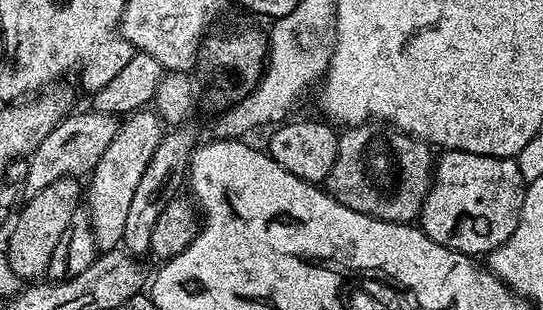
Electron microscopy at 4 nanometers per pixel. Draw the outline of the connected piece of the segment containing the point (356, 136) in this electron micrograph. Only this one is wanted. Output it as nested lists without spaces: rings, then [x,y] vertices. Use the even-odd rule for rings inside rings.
[[[379,120],[363,122],[361,126],[349,126],[343,132],[345,134],[339,135],[340,143],[334,168],[330,168],[326,179],[326,189],[332,198],[346,208],[354,208],[354,212],[369,214],[370,217],[383,222],[408,224],[419,219],[422,204],[426,200],[429,188],[432,187],[433,147]]]

